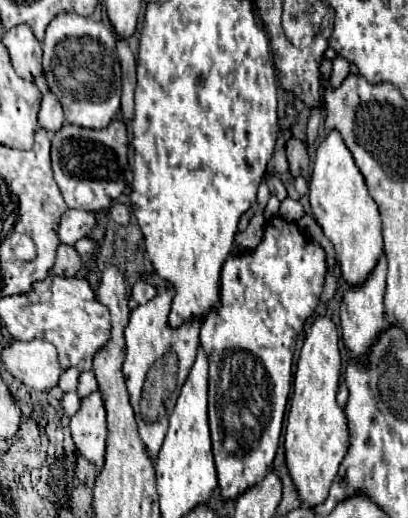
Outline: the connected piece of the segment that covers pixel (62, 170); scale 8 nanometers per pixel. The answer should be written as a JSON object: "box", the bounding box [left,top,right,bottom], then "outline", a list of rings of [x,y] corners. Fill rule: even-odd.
{"box":[52,119,128,211],"outline":[[[114,119],[106,129],[84,129],[72,123],[64,123],[52,139],[52,169],[54,179],[64,195],[68,207],[82,211],[106,211],[110,203],[126,189],[128,185],[128,135],[122,119]],[[92,195],[92,199],[84,199]]]}

